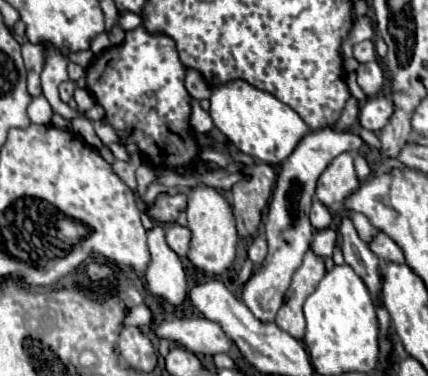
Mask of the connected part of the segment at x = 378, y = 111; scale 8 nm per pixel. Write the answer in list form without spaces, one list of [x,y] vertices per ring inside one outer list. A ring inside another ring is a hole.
[[[387,91],[385,95],[373,97],[365,103],[365,107],[359,113],[359,123],[369,131],[381,131],[393,117],[393,113],[395,113],[393,93]]]

